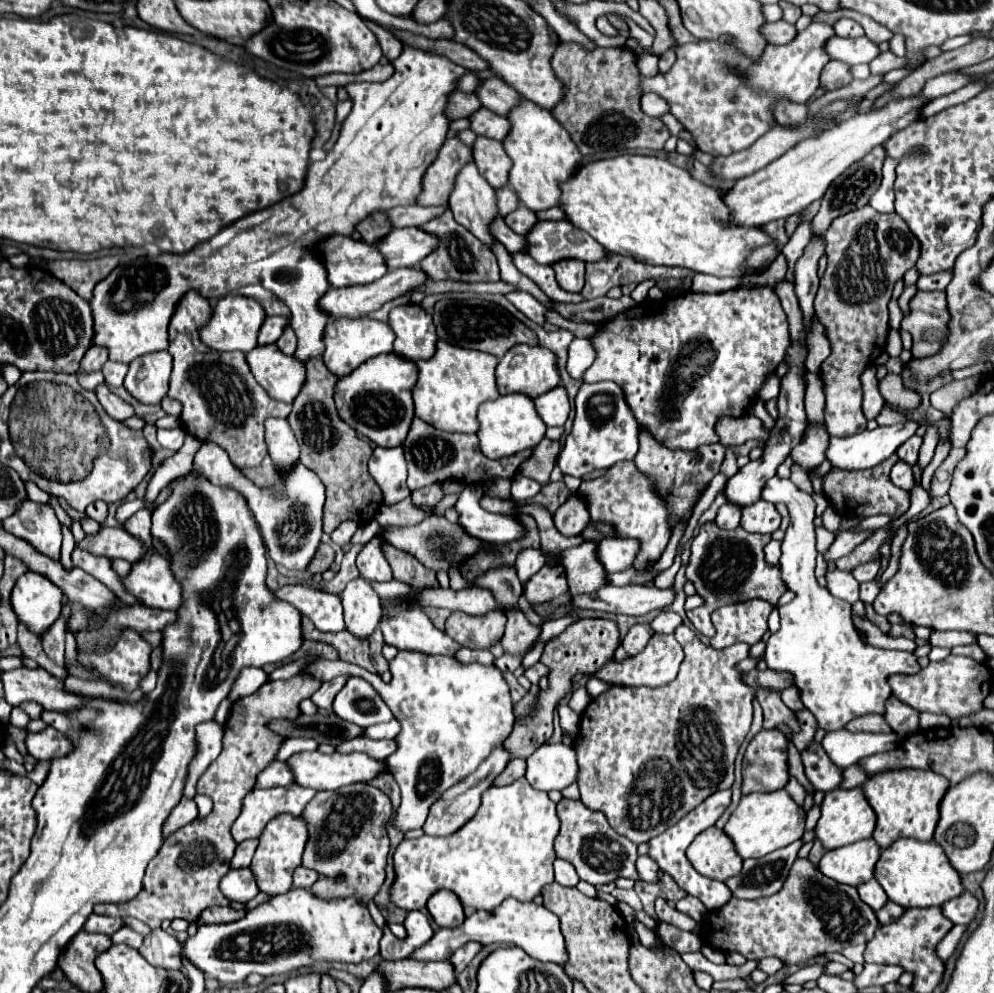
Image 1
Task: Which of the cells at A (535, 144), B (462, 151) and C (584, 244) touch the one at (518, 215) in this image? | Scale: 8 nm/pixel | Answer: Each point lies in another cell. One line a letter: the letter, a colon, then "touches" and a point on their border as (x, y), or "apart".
A: touches (528, 207)
B: apart
C: touches (531, 228)

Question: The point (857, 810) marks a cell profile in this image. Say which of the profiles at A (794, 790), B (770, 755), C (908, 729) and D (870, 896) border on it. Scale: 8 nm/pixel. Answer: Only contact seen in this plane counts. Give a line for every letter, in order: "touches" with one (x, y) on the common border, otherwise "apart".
A: apart
B: apart
C: apart
D: apart

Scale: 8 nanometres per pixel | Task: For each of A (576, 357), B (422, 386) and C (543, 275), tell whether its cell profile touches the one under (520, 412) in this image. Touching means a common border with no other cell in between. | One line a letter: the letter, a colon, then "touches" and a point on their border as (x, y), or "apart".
A: apart
B: touches (478, 409)
C: apart

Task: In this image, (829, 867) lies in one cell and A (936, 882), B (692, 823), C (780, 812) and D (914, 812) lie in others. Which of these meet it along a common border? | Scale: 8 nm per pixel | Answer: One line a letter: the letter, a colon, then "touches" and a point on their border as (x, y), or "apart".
A: touches (876, 863)
B: apart
C: apart
D: touches (876, 843)

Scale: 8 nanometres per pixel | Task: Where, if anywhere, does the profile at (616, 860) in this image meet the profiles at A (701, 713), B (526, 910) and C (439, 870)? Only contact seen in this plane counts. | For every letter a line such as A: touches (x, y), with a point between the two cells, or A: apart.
A: touches (608, 822)
B: apart
C: touches (558, 830)

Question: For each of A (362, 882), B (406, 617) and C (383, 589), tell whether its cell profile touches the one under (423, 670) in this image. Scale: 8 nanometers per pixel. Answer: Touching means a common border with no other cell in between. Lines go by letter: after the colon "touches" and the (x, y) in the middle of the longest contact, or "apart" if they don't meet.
A: touches (388, 819)
B: touches (426, 653)
C: apart

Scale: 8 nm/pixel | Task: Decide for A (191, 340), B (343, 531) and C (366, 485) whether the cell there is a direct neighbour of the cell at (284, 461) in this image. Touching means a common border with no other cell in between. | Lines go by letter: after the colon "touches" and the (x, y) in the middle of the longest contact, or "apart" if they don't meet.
A: touches (264, 431)
B: apart
C: touches (294, 436)

